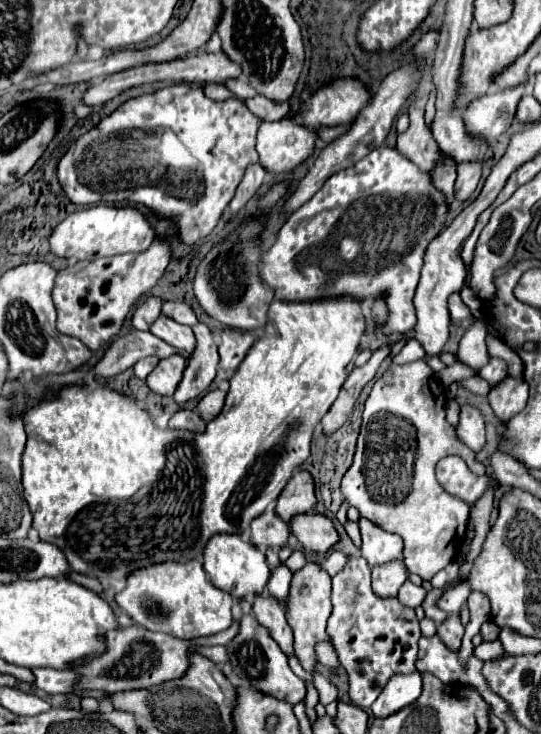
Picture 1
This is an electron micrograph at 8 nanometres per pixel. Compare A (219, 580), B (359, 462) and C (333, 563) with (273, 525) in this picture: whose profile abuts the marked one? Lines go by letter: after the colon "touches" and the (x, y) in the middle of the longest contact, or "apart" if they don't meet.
A: touches (254, 545)
B: apart
C: apart

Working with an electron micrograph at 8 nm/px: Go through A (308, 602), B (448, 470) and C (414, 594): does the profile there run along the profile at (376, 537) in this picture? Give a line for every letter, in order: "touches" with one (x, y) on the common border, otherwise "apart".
A: apart
B: apart
C: apart

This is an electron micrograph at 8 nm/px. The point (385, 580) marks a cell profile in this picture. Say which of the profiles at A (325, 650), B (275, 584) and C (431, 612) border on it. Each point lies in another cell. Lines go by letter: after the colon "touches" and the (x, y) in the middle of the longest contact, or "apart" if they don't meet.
A: apart
B: apart
C: apart

